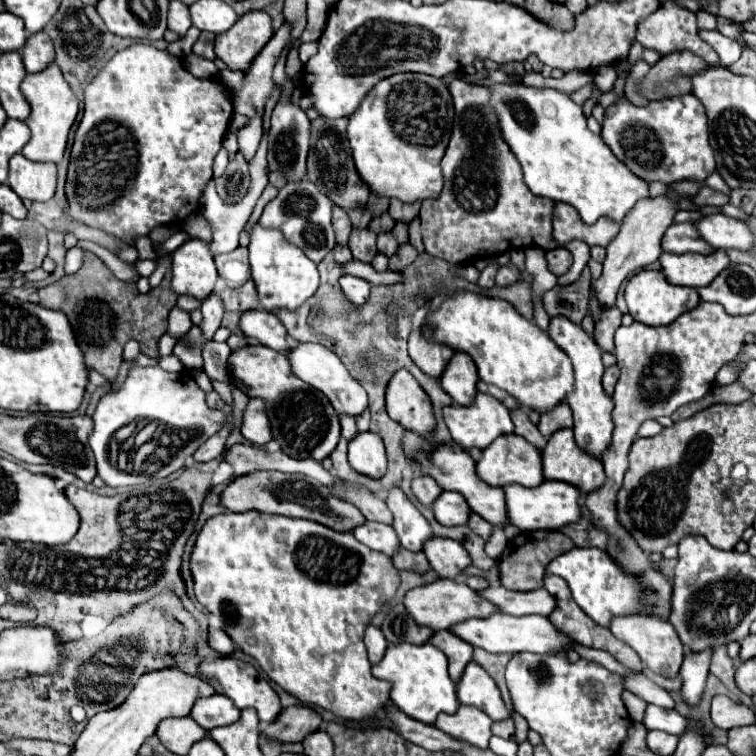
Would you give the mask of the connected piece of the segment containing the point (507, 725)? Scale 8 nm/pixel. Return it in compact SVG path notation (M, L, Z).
M509 717L507 721L503 721L503 723L495 723L495 725L493 725L493 735L503 737L503 739L511 739L511 741L515 741L515 727L513 727L511 717Z

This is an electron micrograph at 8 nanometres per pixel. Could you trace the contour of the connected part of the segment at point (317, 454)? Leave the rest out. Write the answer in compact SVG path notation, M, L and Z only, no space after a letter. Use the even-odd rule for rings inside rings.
M263 345L243 347L229 355L229 367L235 387L239 387L249 397L261 397L267 401L273 439L281 445L283 453L295 459L311 457L315 461L331 455L341 437L339 417L321 391L309 387L305 381L297 379L291 373L291 367L283 353L277 353Z

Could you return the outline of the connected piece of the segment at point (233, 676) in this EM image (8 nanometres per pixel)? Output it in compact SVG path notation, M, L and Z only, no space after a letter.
M217 657L213 661L201 661L197 665L197 671L199 675L203 677L213 677L219 681L223 693L233 701L235 707L239 709L245 709L245 707L253 707L259 715L261 721L269 723L273 721L279 711L281 711L281 703L279 703L279 697L277 693L273 691L273 687L267 683L267 679L261 679L259 673L257 673L257 681L255 681L255 667L253 665L248 665L250 662L241 661L241 659L235 659L235 657Z

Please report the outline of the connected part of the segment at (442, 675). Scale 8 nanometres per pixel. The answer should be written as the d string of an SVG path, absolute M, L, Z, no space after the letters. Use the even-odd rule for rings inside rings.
M431 643L425 645L391 645L387 647L381 663L373 665L373 675L381 681L391 683L391 701L409 717L433 725L439 713L453 713L459 709L459 699L455 691L455 683L447 671L447 657L443 651L437 651Z

